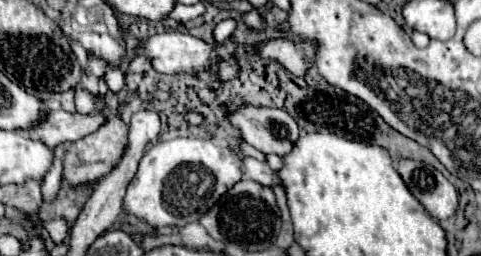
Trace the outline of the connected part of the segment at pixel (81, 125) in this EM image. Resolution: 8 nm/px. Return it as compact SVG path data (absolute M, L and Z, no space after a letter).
M47 108L47 118L43 118L39 126L31 126L25 132L31 138L43 142L45 146L55 148L61 142L73 142L95 132L103 122L105 118L101 116L101 112L81 116L81 114L67 114L61 108L55 110Z

